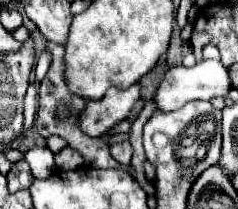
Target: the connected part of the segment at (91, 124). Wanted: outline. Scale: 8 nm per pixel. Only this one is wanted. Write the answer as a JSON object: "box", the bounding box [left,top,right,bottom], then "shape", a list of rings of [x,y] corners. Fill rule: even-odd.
{"box":[77,84,141,138],"shape":[[[137,84],[127,90],[111,88],[99,102],[87,102],[77,118],[81,132],[91,138],[97,138],[111,126],[125,120],[125,116],[139,98],[139,92],[141,88]]]}

